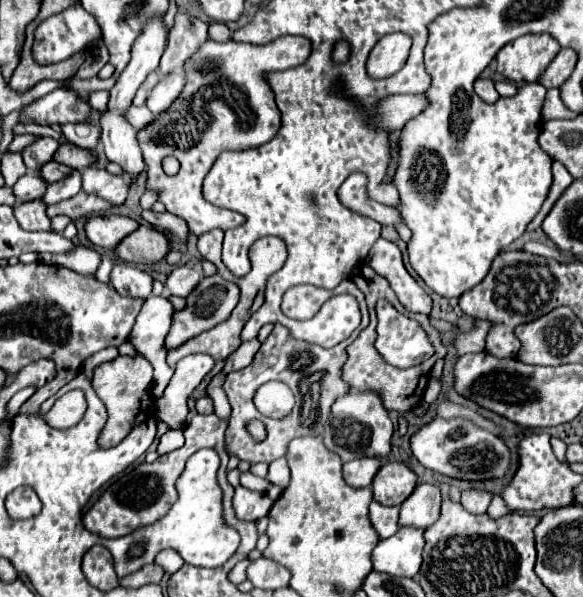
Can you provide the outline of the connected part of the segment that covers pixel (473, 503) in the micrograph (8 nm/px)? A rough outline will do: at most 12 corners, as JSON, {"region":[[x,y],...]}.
{"region":[[462,490],[462,506],[472,514],[486,512],[492,492]]}

